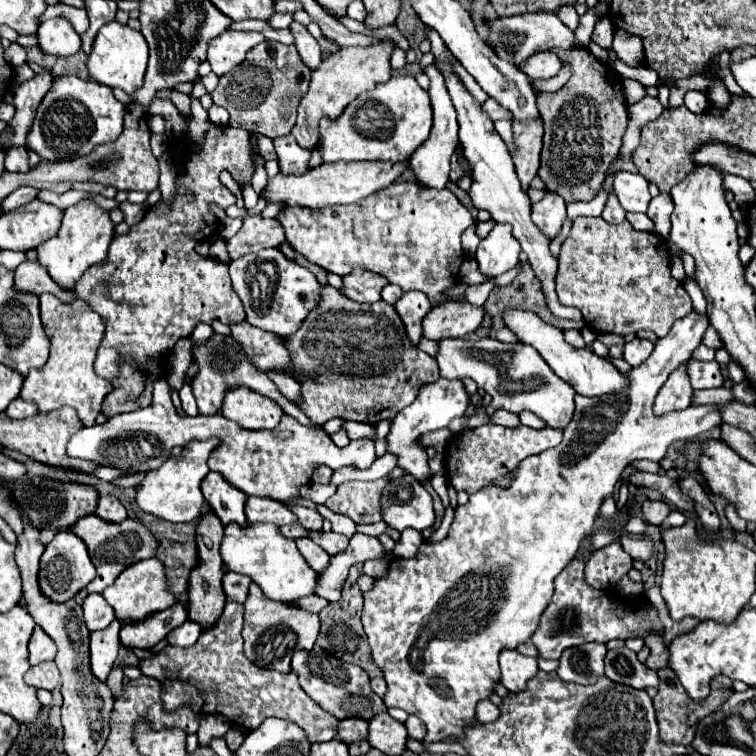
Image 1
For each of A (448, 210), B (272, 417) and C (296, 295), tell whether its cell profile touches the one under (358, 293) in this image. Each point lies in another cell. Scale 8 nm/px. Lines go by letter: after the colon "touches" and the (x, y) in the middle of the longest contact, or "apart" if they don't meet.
A: touches (370, 272)
B: apart
C: apart

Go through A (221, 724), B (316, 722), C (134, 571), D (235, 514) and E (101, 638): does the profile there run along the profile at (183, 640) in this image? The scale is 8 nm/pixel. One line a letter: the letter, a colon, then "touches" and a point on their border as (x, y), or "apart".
A: apart
B: touches (189, 646)
C: apart
D: apart
E: apart

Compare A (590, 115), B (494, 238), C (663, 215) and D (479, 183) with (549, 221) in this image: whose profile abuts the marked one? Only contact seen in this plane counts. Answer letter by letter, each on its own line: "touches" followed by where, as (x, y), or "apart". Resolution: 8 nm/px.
A: touches (558, 194)
B: apart
C: apart
D: touches (537, 226)

